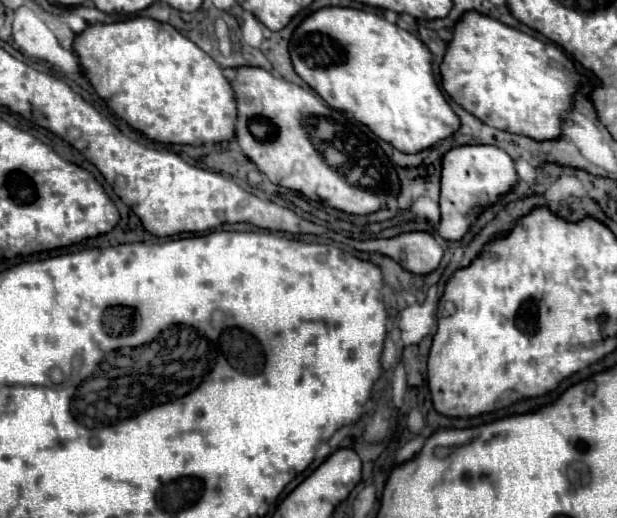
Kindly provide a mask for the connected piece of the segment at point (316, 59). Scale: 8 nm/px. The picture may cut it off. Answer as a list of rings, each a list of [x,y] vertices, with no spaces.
[[[327,6],[309,14],[291,36],[289,54],[301,80],[307,82],[331,108],[347,114],[351,112],[357,122],[365,124],[375,136],[389,142],[397,150],[419,152],[459,130],[459,118],[433,80],[431,52],[419,38],[405,32],[397,24],[391,24],[373,12]]]

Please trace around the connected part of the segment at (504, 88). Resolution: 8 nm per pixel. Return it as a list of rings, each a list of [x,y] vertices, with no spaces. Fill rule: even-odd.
[[[469,10],[465,12],[447,42],[447,50],[443,62],[439,66],[441,72],[441,86],[443,90],[467,112],[479,116],[483,124],[491,124],[493,128],[511,132],[511,134],[525,134],[535,140],[557,138],[561,134],[561,116],[563,112],[571,110],[571,96],[581,82],[581,76],[575,72],[573,62],[551,42],[537,40],[521,30],[515,30],[487,14]]]

